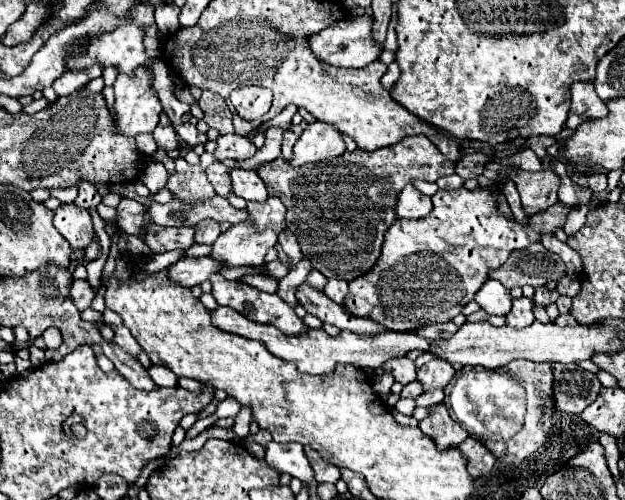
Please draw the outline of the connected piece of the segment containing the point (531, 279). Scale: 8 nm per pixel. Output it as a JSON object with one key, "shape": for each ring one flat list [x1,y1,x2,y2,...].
{"shape":[[529,244,527,248,513,250,507,262,501,264,501,268,489,272,489,278,499,280,507,290,515,286,523,288,525,284,537,288,541,284,555,282,563,276,563,260,557,254,545,250,541,244]]}

